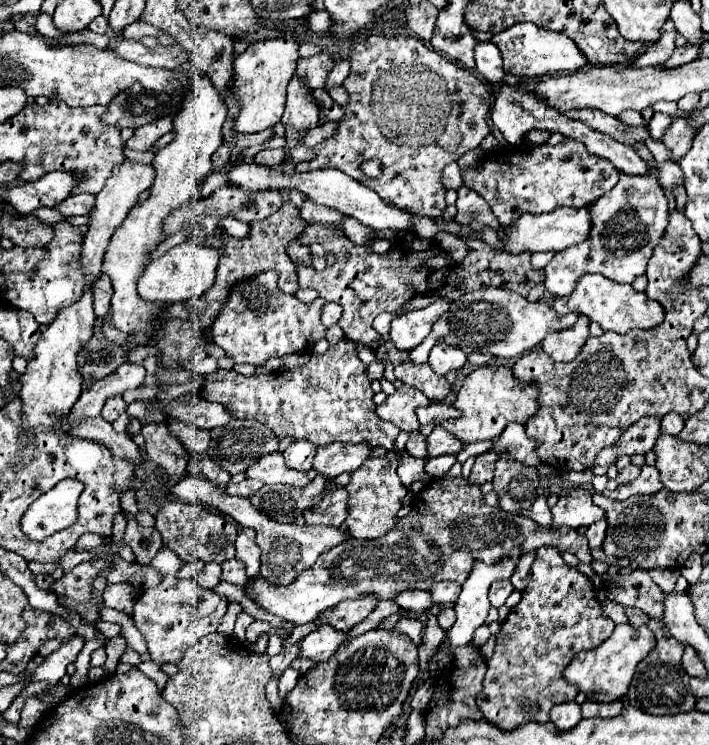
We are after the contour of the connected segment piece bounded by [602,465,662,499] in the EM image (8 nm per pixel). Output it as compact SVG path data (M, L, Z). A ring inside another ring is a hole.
M642 465L642 473L634 481L626 483L626 485L618 485L614 491L606 489L602 495L612 497L612 499L628 499L632 495L654 495L660 489L662 487L660 487L660 479L658 479L656 467Z

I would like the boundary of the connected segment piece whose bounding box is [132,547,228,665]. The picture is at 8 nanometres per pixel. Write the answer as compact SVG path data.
M162 547L152 559L152 567L160 573L162 579L156 587L140 593L134 605L134 613L132 613L136 627L140 629L140 633L144 635L148 643L152 661L160 665L178 663L198 639L214 633L220 627L222 617L226 615L226 607L228 607L226 597L220 597L212 589L200 587L196 579L180 579L176 573L180 571L182 565L184 561L172 549Z

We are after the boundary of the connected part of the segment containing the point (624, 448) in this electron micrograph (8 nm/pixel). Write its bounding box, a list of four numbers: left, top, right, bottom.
[596,417,660,465]

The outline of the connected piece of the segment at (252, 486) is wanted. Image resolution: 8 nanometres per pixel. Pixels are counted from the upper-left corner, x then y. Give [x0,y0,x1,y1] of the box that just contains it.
[226,479,262,497]

